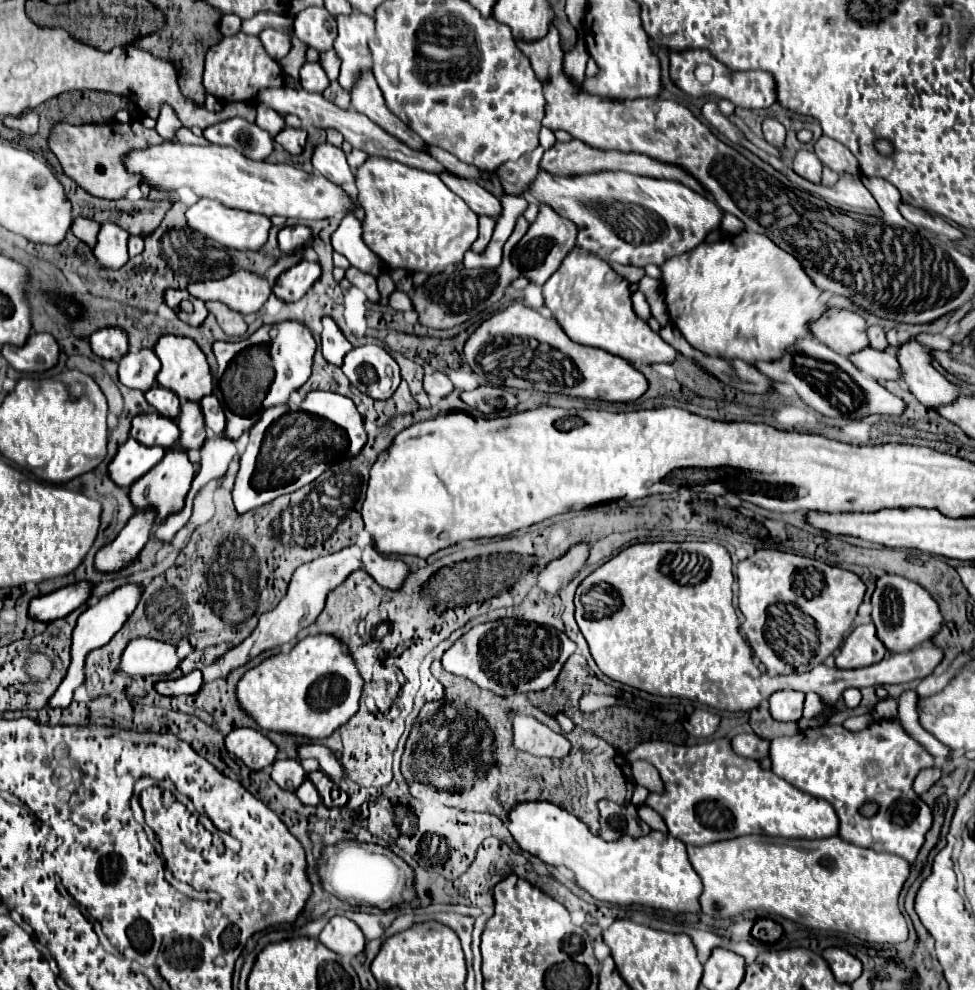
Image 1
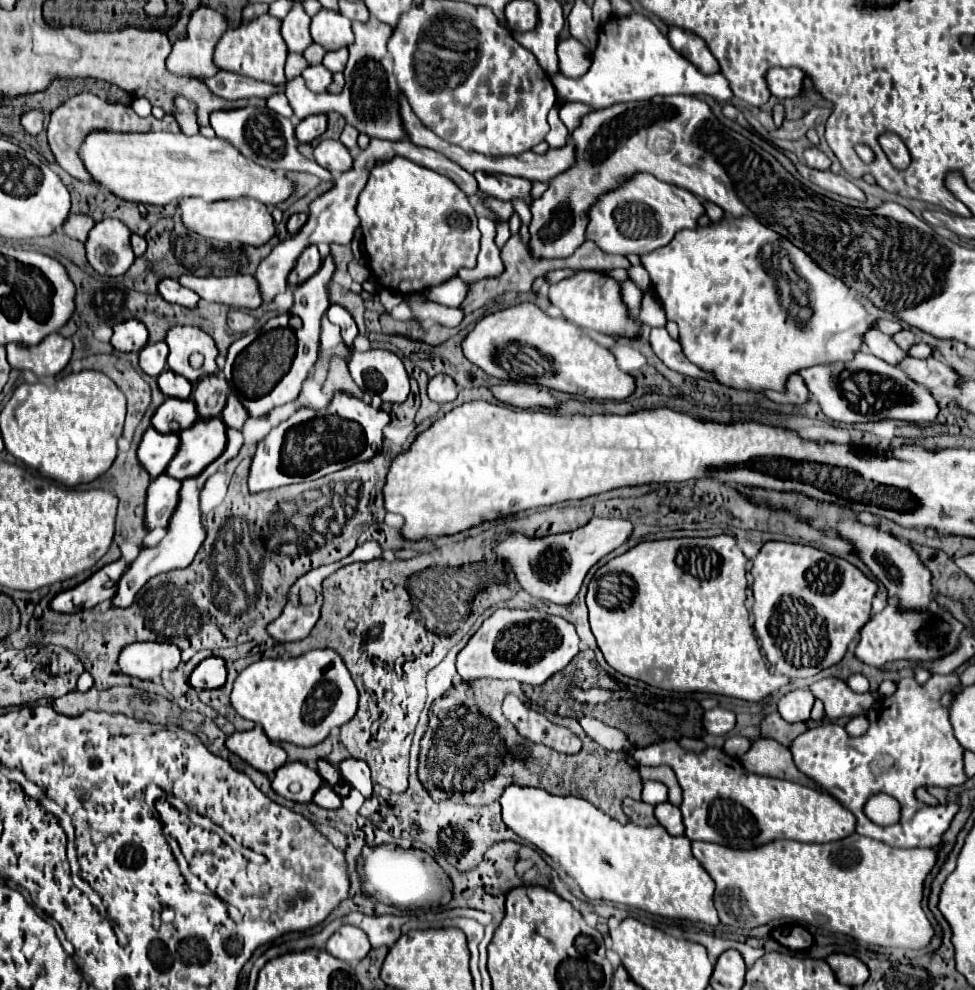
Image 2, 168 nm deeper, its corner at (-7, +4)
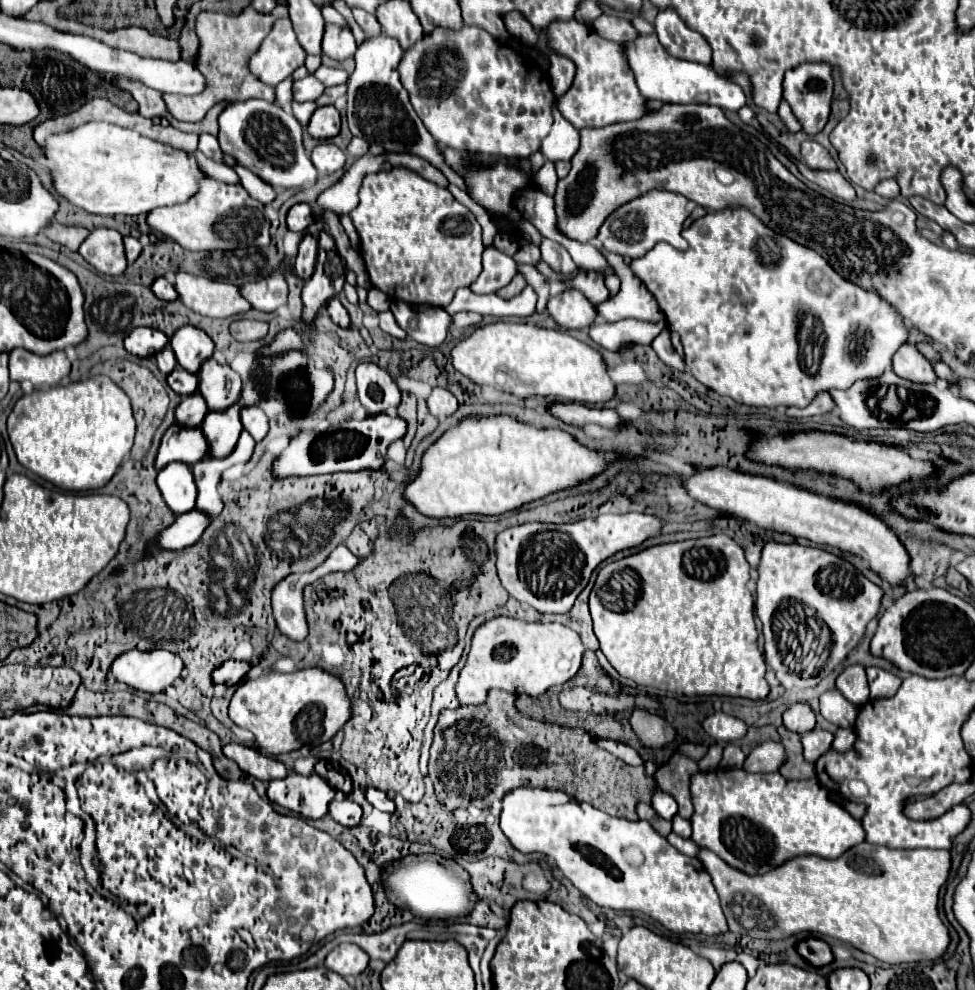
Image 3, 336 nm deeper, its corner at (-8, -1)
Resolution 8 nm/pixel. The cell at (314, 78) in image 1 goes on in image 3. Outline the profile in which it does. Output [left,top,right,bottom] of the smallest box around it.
[292,75,324,103]

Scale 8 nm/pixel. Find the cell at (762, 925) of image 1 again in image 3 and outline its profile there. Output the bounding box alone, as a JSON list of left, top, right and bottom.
[798,939,834,967]

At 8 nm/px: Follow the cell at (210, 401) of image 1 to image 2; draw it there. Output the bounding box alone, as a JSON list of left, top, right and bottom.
[221,392,249,430]

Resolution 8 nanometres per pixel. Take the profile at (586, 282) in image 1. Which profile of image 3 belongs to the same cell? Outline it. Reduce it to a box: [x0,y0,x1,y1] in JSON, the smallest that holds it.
[548,291,596,329]

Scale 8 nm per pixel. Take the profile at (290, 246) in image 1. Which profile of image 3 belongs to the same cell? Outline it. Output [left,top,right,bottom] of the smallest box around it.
[288,203,314,233]

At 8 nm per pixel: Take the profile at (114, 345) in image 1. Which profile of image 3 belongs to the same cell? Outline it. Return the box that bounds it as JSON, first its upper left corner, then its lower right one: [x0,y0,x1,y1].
[124,327,170,357]

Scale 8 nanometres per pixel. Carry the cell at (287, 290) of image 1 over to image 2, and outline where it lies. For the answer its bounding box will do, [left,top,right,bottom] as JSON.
[289,246,321,286]

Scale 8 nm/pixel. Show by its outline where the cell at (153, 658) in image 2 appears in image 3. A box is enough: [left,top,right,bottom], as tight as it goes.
[110,651,182,693]

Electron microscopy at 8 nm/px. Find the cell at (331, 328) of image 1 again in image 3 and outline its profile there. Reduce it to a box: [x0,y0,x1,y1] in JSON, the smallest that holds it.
[326,297,350,327]

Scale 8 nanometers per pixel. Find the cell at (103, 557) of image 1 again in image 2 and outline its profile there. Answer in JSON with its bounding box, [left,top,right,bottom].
[145,474,181,530]

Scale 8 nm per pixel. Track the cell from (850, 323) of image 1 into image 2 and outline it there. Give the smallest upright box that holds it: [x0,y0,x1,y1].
[863,328,907,364]

